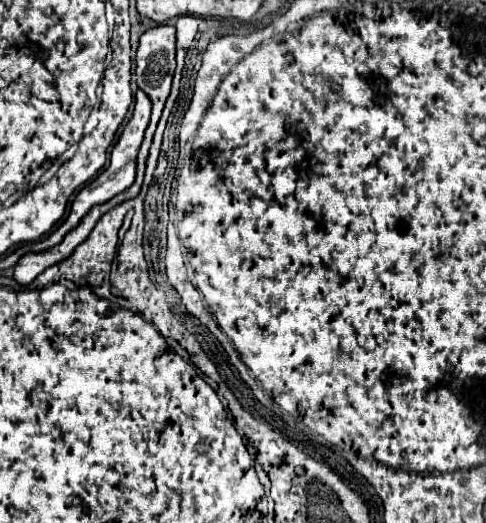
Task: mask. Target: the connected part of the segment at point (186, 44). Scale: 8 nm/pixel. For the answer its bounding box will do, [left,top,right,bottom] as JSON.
[176,16,198,72]

